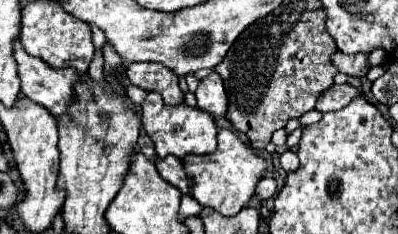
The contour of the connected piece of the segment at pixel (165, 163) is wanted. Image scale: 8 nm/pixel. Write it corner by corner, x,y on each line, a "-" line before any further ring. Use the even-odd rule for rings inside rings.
166,156
166,158
158,158
156,160
156,168
160,172
160,176
170,182
172,186
176,186
182,194
188,194
190,186
188,186
188,178
186,172
182,168
182,162
176,156

